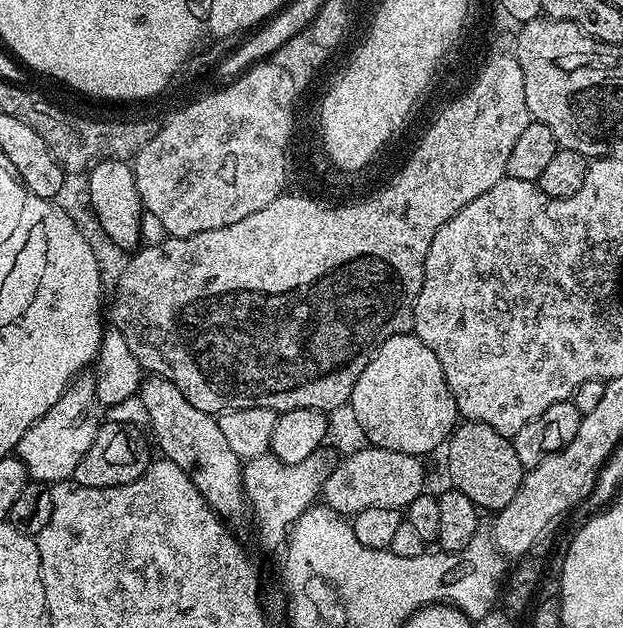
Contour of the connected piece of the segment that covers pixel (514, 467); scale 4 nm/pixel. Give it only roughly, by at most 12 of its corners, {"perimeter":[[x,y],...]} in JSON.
{"perimeter":[[462,420],[445,461],[478,510],[515,499],[527,470],[510,438]]}

